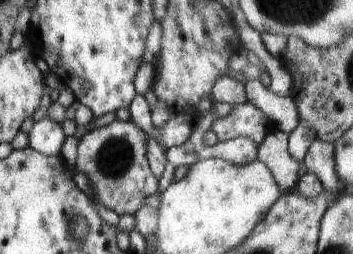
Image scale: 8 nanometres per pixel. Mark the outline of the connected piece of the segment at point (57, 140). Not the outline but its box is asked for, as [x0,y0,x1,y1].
[29,116,67,156]

